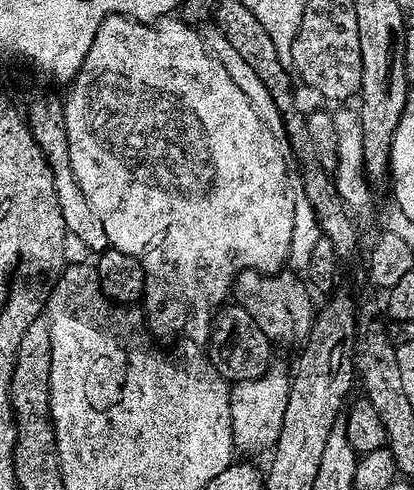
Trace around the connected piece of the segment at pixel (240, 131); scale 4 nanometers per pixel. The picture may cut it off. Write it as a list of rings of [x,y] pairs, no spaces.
[[[106,16],[70,88],[71,93],[63,104],[63,121],[69,142],[73,178],[77,178],[81,194],[85,194],[97,218],[101,218],[108,245],[137,258],[145,270],[147,288],[143,291],[141,308],[152,337],[159,339],[160,336],[167,340],[170,336],[179,336],[189,331],[191,324],[210,325],[213,313],[232,295],[236,276],[248,270],[275,274],[288,263],[296,197],[291,196],[287,189],[287,164],[283,161],[279,140],[273,129],[257,114],[254,103],[241,90],[241,86],[233,82],[220,60],[211,55],[203,43],[202,35],[194,27],[183,24],[178,18],[164,18],[152,26],[147,22],[133,20],[130,16]]]

